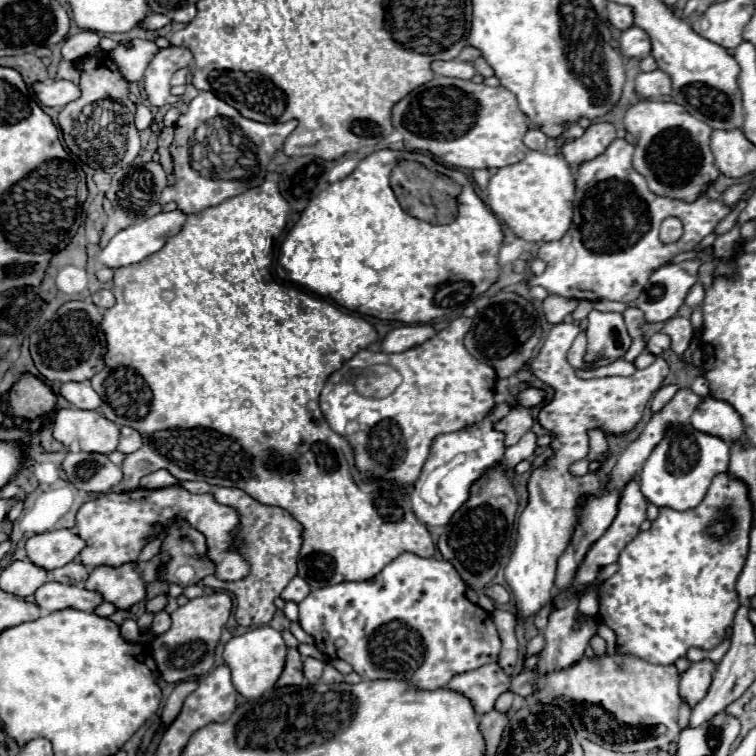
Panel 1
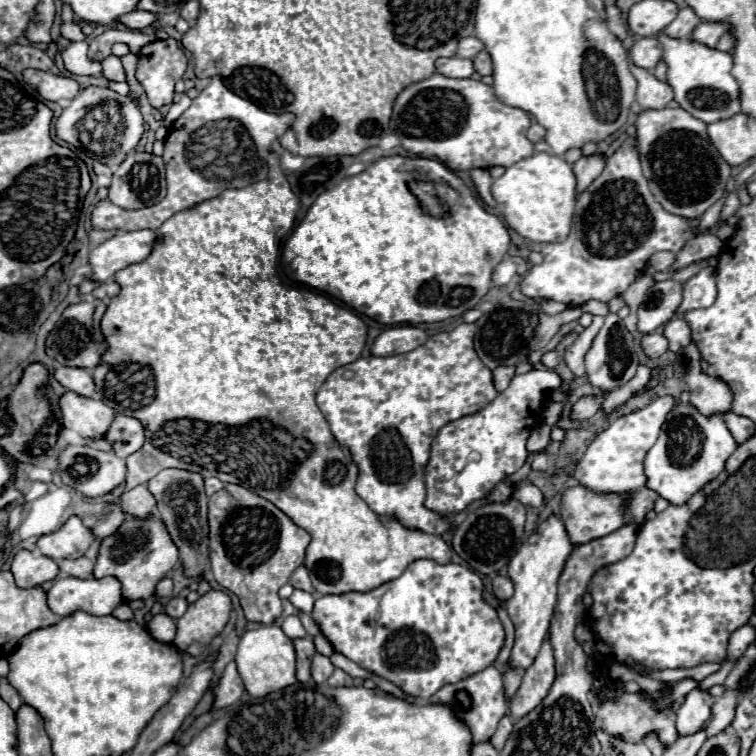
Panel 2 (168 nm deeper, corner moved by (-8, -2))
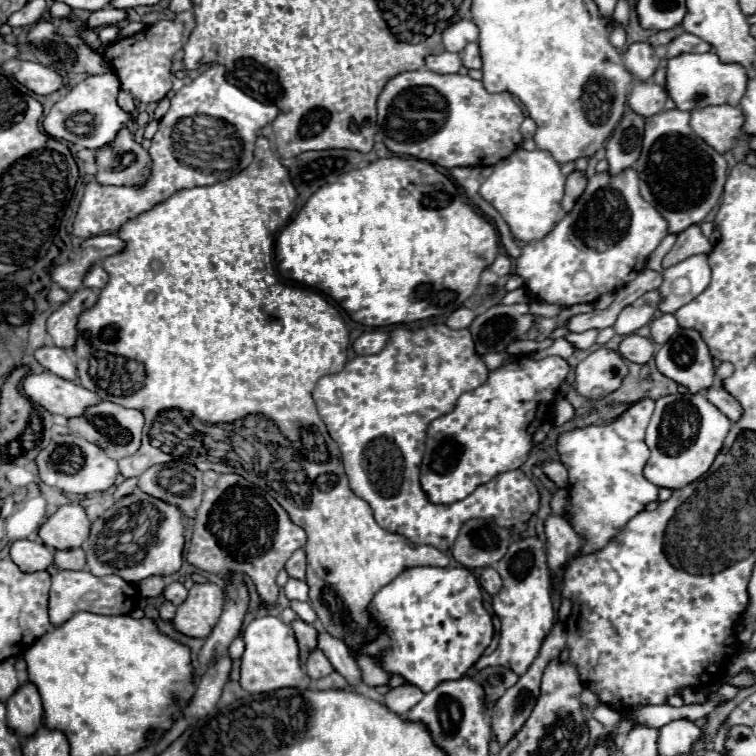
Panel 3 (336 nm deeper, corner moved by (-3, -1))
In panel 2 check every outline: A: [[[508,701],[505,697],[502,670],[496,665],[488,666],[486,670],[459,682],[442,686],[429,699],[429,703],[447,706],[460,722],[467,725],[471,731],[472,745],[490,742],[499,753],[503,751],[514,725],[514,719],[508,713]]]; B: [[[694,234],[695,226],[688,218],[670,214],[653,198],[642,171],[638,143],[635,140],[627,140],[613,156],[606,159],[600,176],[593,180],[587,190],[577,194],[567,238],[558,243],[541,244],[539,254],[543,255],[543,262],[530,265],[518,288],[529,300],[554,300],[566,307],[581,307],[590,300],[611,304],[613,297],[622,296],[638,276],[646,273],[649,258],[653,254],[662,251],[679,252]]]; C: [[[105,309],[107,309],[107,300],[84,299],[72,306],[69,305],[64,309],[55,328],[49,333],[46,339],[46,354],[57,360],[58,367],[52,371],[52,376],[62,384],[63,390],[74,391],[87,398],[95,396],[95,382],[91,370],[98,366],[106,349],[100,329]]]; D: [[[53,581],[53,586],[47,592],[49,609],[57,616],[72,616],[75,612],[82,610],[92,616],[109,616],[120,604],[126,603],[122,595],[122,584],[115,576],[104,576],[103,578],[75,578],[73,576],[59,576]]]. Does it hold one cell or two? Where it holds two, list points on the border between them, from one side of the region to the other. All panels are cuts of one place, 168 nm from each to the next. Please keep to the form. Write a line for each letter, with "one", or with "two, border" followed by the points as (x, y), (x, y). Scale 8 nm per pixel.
A: two, border (508, 714), (498, 722), (490, 741)
B: one
C: two, border (58, 365), (77, 365), (79, 367), (87, 367), (90, 370)
D: one

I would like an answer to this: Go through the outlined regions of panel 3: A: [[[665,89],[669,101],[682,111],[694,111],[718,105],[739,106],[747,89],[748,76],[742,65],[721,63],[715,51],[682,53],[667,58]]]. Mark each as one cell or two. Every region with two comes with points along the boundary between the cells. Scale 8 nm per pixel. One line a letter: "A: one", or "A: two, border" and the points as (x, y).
A: one

